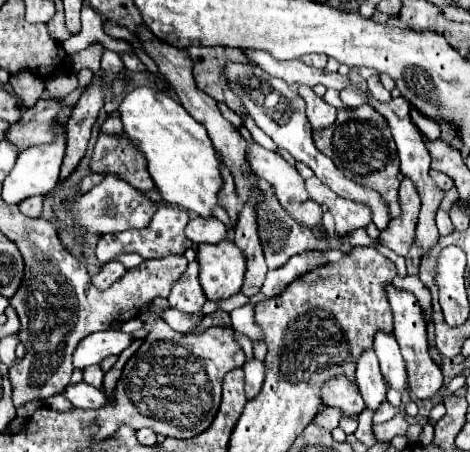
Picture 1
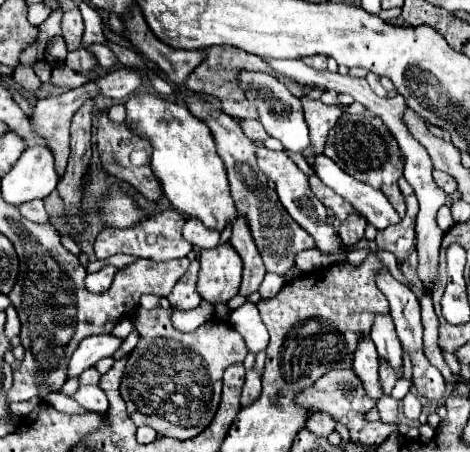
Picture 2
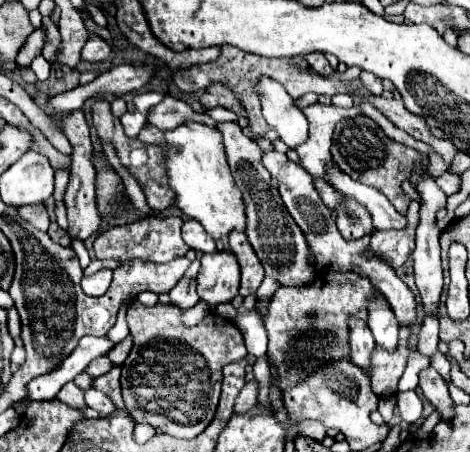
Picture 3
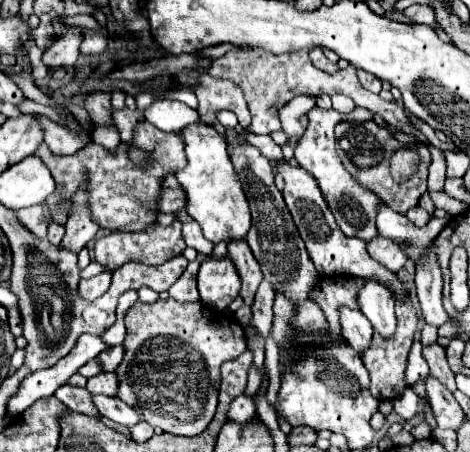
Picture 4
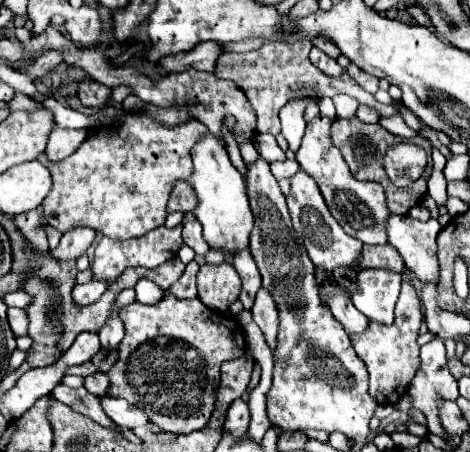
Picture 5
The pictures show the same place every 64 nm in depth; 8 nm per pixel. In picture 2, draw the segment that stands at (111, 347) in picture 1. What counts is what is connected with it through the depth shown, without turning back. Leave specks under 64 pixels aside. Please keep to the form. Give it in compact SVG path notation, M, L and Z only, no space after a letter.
M110 334L84 338L68 362L68 378L80 376L86 368L94 366L94 362L98 362L100 358L112 356L120 348L120 344L122 344L122 340L118 340Z

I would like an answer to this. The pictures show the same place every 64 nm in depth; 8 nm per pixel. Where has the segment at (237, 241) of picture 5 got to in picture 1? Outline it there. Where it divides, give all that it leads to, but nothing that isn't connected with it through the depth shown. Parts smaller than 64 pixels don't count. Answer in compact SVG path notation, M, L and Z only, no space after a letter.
M134 88L122 100L120 108L124 132L138 142L138 148L148 160L148 172L156 182L162 198L182 210L196 212L202 218L212 218L214 206L220 206L218 194L222 188L218 154L212 148L206 128L196 122L180 102L156 88Z

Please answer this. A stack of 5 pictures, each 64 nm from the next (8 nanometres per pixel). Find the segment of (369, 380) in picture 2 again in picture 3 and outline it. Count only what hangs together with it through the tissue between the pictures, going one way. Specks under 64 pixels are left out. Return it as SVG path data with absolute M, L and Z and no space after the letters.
M348 320L350 328L350 356L352 362L370 374L370 354L374 350L374 336L364 320Z

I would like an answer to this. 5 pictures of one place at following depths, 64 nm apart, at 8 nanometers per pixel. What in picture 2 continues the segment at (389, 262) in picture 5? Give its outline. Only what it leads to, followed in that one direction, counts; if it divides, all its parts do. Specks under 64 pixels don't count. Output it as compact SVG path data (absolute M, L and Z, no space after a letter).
M406 196L406 208L408 208L408 212L400 224L378 230L378 234L374 238L374 242L380 250L392 252L400 262L404 262L416 248L416 234L414 234L416 212L418 212L416 196Z

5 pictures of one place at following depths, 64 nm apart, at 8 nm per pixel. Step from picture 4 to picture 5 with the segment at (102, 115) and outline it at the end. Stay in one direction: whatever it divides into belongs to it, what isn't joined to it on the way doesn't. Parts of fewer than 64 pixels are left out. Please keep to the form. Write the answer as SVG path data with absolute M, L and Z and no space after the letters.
M86 76L80 84L78 84L78 98L84 106L90 108L106 108L106 102L110 98L110 88L92 80L90 76Z

